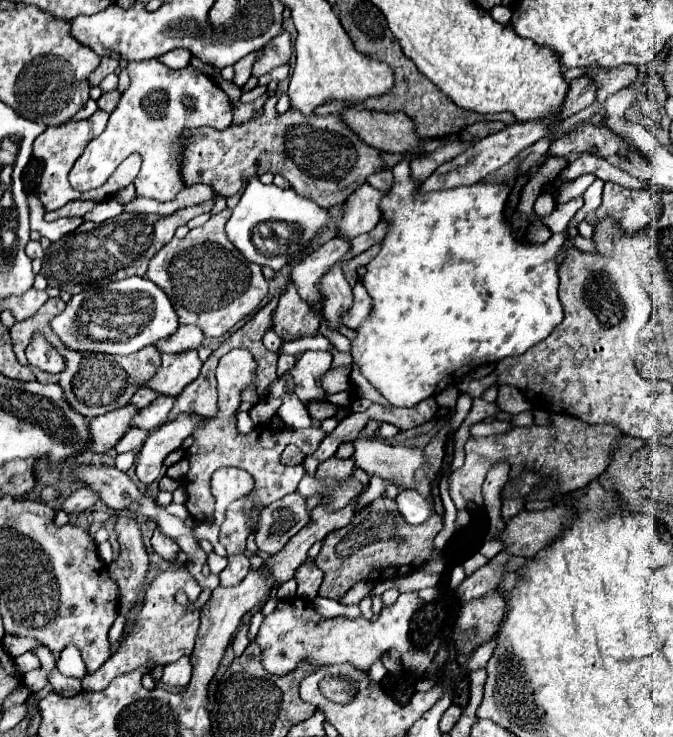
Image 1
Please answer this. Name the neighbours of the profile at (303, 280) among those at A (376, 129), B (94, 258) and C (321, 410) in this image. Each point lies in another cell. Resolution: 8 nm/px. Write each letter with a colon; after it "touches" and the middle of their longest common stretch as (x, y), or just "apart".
A: apart
B: apart
C: apart

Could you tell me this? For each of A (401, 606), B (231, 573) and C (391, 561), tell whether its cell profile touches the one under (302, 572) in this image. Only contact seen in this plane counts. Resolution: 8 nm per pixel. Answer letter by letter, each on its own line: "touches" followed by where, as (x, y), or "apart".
A: touches (304, 598)
B: apart
C: touches (322, 577)

